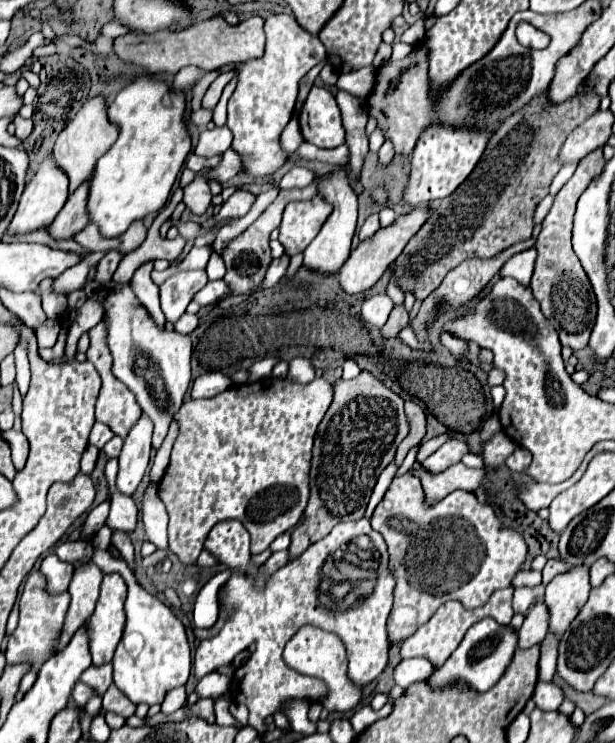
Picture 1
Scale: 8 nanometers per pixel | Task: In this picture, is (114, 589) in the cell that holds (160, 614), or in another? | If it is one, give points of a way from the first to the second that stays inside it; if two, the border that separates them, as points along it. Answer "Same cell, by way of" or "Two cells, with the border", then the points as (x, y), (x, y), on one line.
Two cells, with the border (106, 574), (110, 572), (117, 572), (119, 573), (119, 575), (123, 576), (123, 579), (127, 584), (128, 594), (126, 594), (125, 601), (125, 629)

